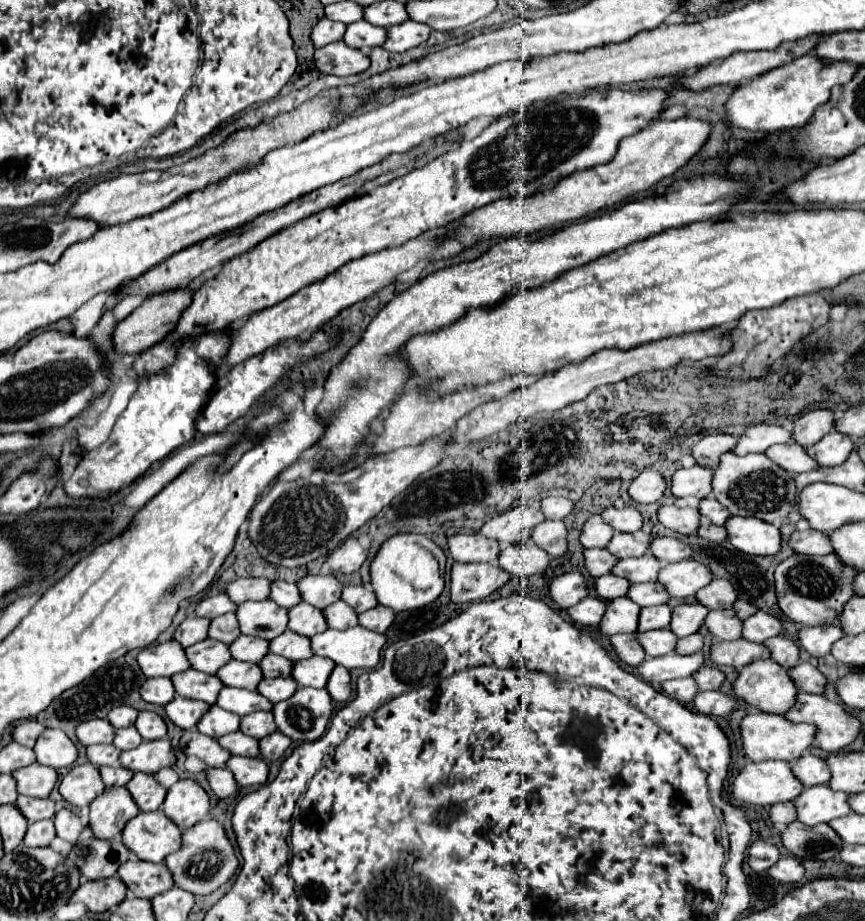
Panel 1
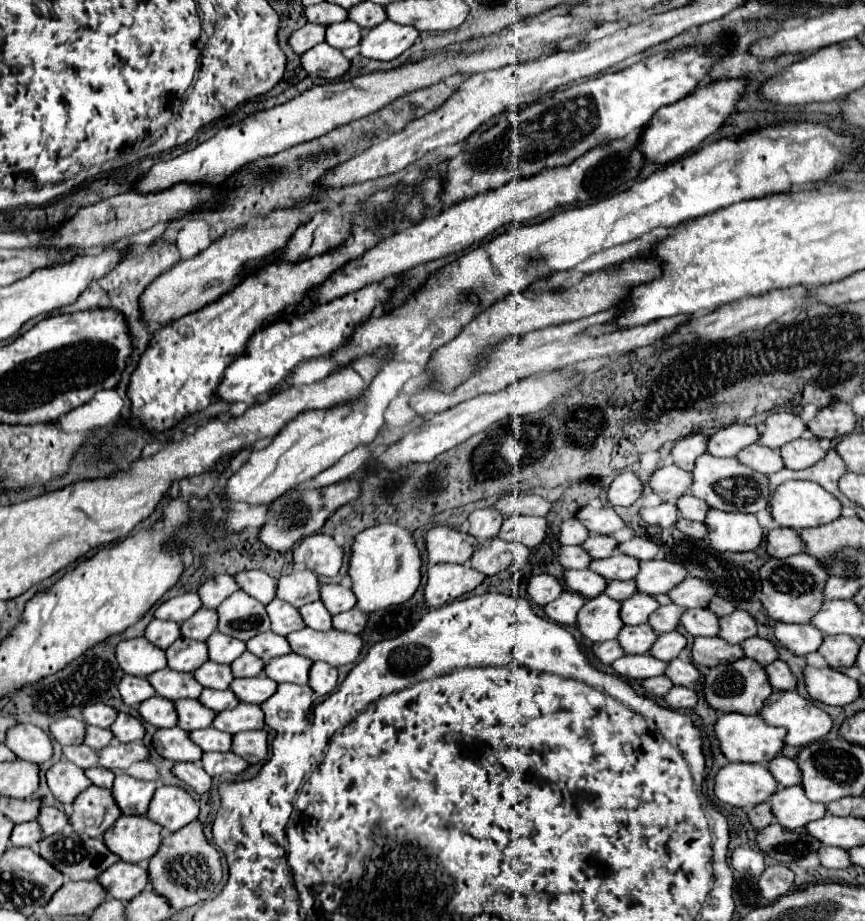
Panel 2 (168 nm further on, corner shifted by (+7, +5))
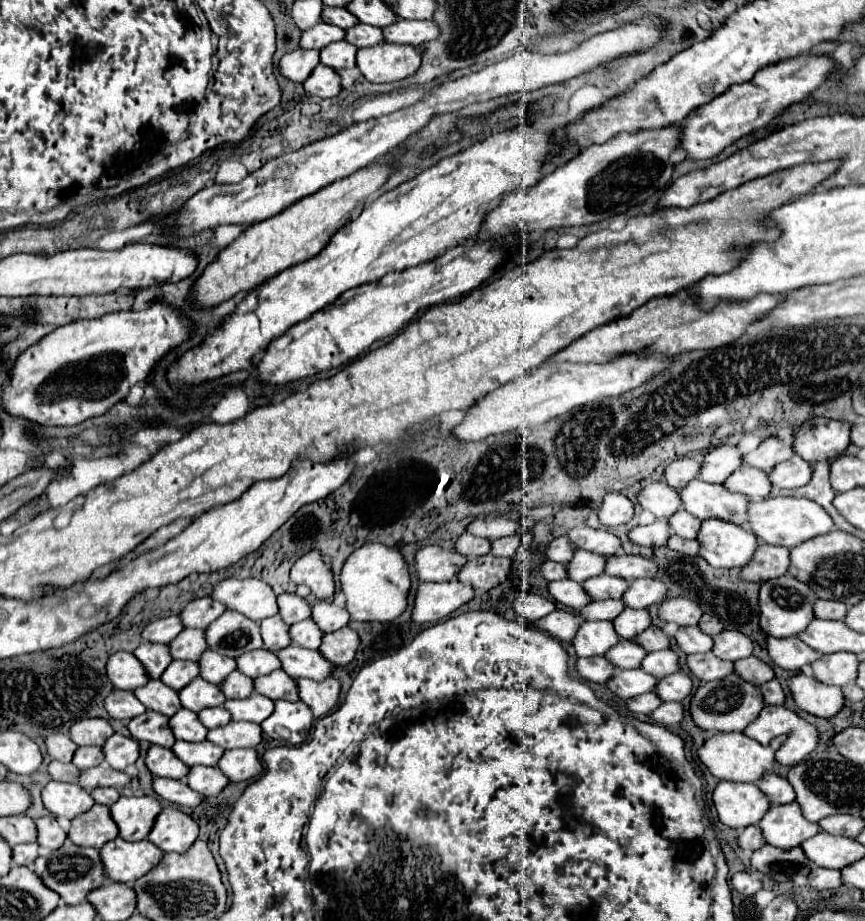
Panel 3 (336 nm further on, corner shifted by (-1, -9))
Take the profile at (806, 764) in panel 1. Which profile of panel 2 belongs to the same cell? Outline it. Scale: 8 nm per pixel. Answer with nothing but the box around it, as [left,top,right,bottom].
[768,756,802,786]

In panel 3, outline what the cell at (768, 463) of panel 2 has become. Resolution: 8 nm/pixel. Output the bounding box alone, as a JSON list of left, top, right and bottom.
[724,466,770,500]

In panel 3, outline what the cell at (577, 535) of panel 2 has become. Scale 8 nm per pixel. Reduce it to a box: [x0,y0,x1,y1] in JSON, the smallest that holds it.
[546,536,574,564]

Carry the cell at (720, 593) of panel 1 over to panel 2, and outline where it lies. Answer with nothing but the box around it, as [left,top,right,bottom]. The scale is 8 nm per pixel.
[670,578,716,608]

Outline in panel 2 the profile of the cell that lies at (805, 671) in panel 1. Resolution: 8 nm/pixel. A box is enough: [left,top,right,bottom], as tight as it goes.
[766,660,796,690]

